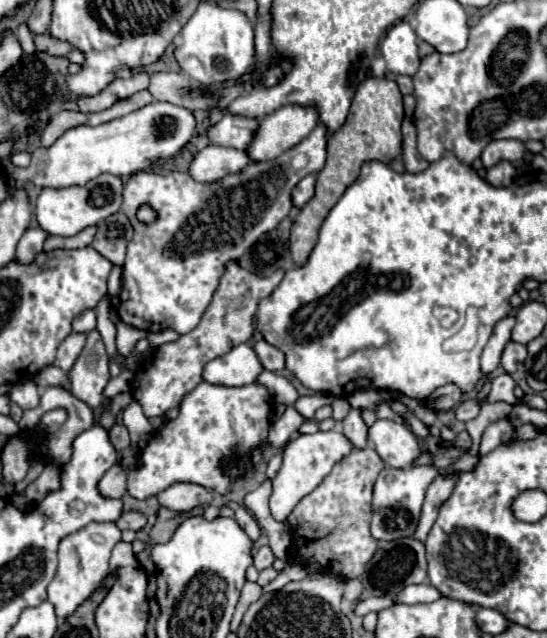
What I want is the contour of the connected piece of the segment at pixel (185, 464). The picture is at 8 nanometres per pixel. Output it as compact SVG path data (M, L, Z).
M200 383L192 393L186 393L180 403L176 419L166 421L140 453L138 469L128 471L128 493L134 499L146 499L176 481L198 483L218 493L228 493L232 481L222 465L232 453L254 451L252 459L260 459L260 443L268 437L272 397L260 383L242 387L224 387L212 383Z

